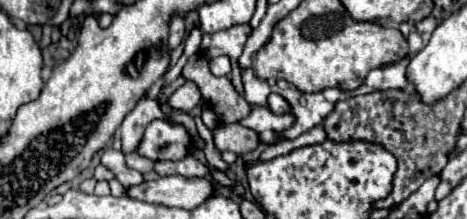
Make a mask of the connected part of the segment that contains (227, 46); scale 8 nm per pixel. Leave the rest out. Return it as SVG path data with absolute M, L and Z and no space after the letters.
M249 23L233 25L229 29L203 35L203 43L201 43L201 51L203 51L203 55L207 59L217 57L217 55L229 55L231 57L232 72L230 77L232 84L240 95L244 94L244 88L237 59L239 59L239 55L243 51L243 45L245 45L247 37L251 35L251 31L253 29L251 29Z

